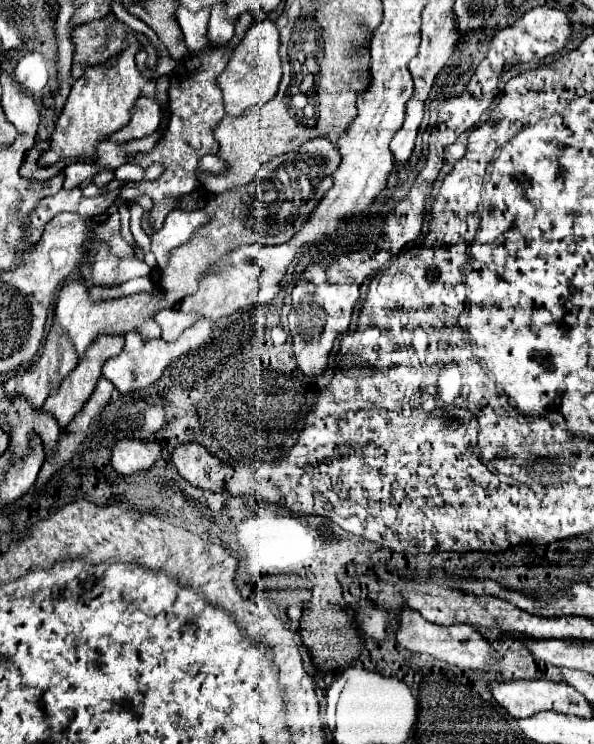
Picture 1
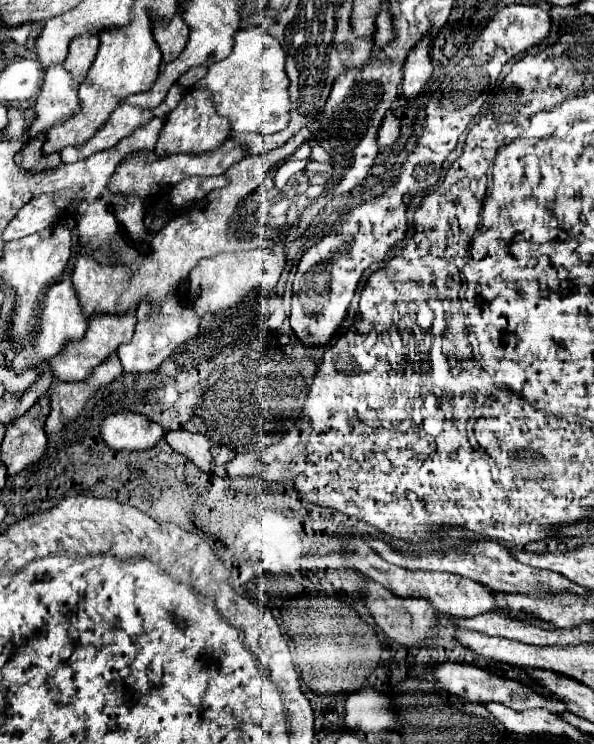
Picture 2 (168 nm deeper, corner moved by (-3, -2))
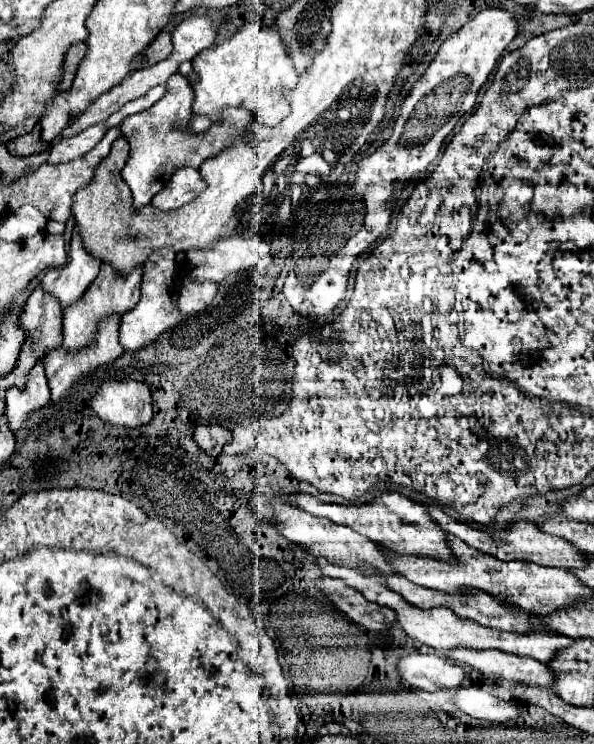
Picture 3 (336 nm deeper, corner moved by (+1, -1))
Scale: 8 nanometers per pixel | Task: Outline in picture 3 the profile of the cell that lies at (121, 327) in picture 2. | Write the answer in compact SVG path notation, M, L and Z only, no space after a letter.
M101 263L101 271L99 271L97 279L91 283L91 287L87 289L87 295L83 295L83 299L79 299L79 303L75 303L75 307L67 307L67 311L63 311L63 347L67 347L69 351L77 351L77 349L89 345L101 317L107 317L113 313L123 315L125 311L133 309L139 301L141 275L143 275L143 265L137 265L125 277L125 275L119 275L111 265Z

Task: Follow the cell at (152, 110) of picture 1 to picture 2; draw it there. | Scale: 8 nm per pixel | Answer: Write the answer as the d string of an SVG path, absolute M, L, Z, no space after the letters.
M121 102L115 108L115 112L111 114L111 118L107 120L107 124L91 140L87 140L87 144L63 148L61 150L61 158L63 158L63 162L79 162L79 160L89 158L89 156L93 156L97 152L109 150L119 140L129 136L131 132L135 132L137 128L145 126L151 118L153 118L151 110L145 110L145 108Z

